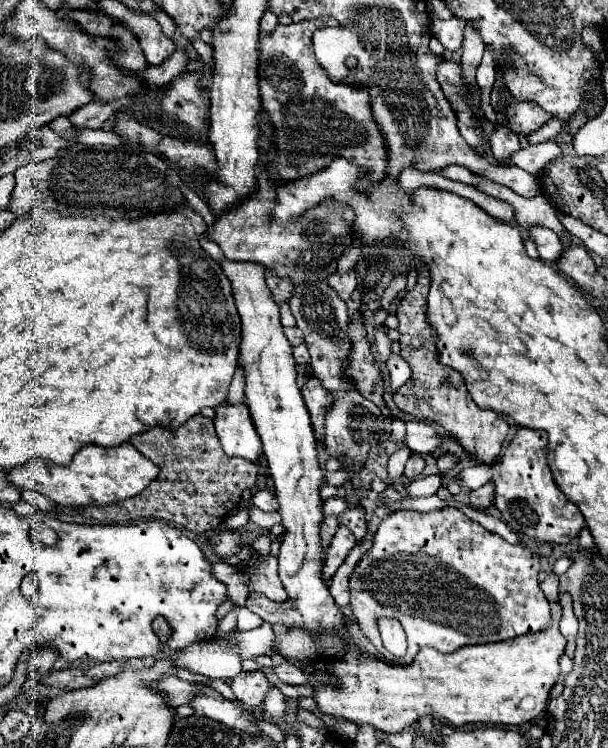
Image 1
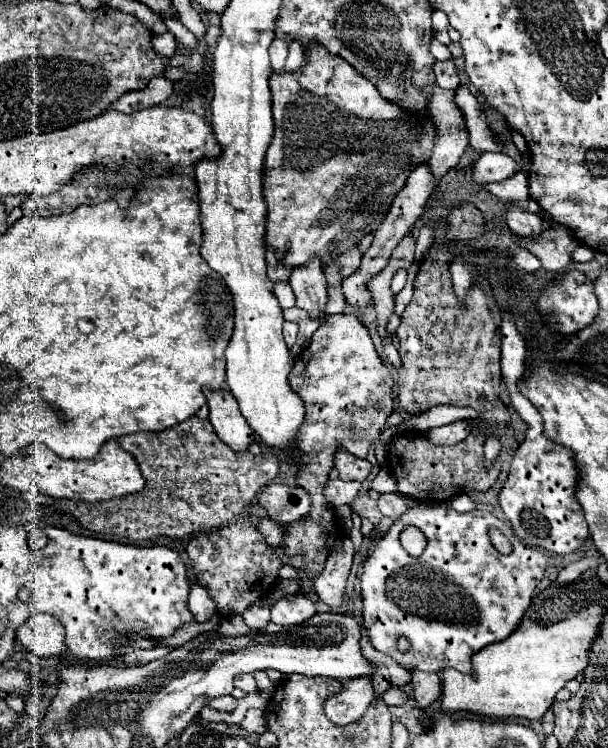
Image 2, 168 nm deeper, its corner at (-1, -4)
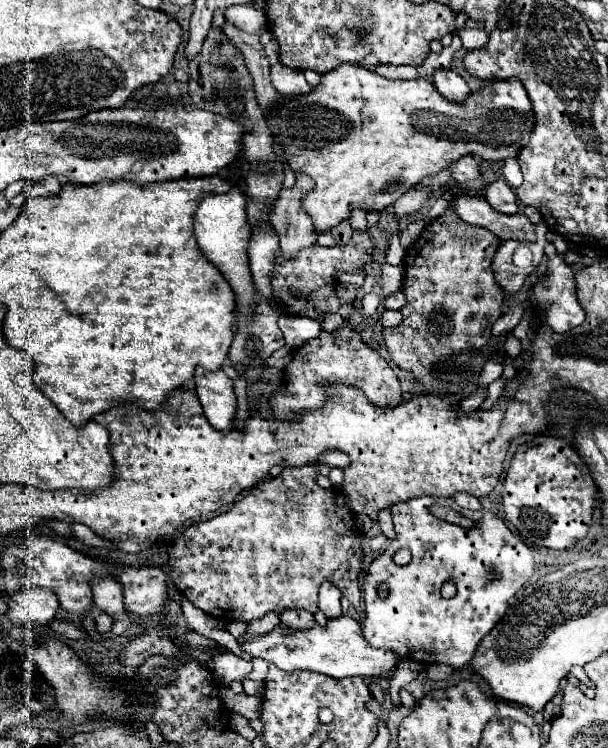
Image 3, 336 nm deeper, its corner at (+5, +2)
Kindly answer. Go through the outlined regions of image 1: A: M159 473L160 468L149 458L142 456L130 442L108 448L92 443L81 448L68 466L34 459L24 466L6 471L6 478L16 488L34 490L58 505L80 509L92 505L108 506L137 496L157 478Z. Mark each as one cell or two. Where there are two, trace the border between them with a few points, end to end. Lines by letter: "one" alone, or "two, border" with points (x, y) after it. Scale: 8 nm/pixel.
A: one

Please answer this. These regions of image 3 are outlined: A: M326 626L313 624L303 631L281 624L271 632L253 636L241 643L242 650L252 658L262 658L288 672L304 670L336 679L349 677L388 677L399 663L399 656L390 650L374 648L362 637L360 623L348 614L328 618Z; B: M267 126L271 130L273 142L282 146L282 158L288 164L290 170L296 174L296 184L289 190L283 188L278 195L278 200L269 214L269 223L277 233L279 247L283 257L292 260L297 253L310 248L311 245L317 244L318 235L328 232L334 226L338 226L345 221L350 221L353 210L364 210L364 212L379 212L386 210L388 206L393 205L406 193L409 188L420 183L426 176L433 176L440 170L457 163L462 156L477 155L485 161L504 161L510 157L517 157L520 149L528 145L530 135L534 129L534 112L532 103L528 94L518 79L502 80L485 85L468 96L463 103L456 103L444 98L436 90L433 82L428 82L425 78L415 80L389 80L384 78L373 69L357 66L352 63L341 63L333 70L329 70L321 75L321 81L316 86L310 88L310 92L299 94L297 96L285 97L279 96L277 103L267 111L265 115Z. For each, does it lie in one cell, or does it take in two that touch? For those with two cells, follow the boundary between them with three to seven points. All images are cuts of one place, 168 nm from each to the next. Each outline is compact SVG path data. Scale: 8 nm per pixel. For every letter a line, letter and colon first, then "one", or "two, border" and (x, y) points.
A: one
B: two, border (296, 175), (304, 173), (312, 181), (312, 188), (300, 198), (300, 207), (317, 233)

